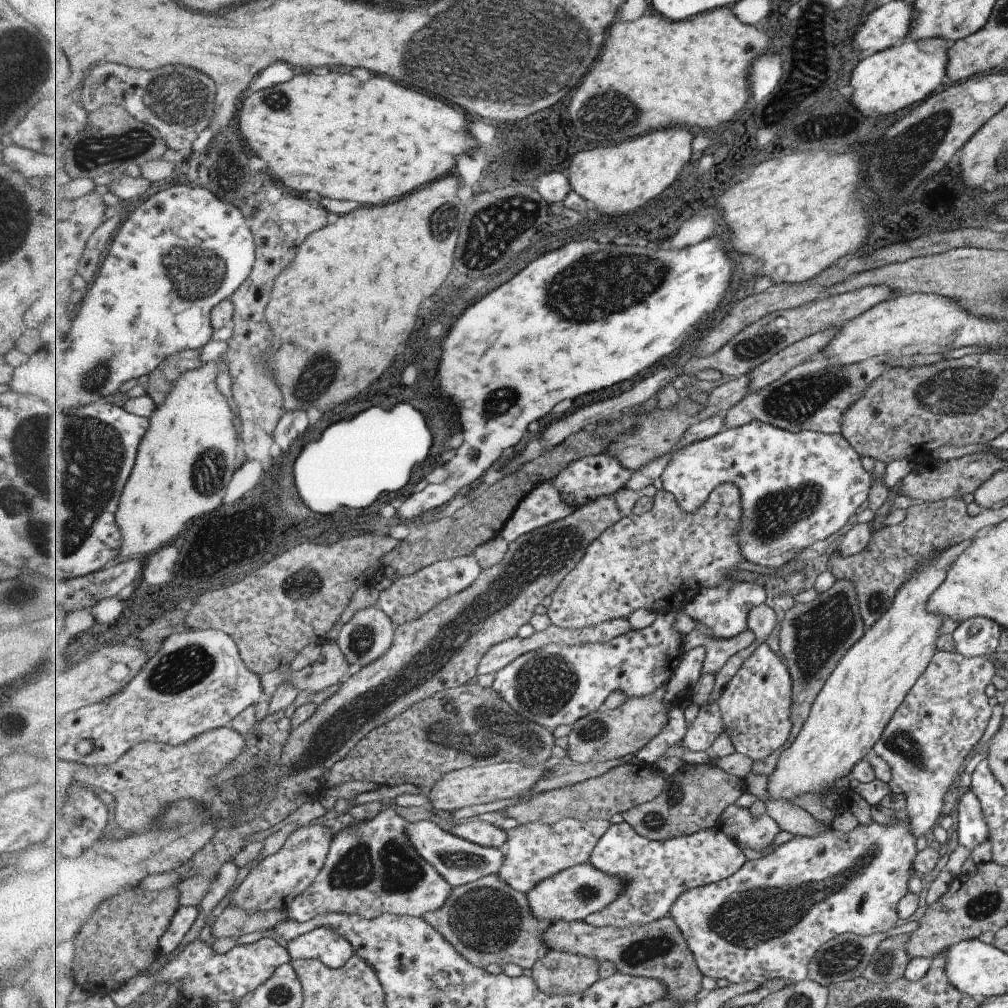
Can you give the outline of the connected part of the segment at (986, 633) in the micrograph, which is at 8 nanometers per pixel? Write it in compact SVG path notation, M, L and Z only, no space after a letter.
M972 617L962 621L953 632L956 650L969 659L990 654L998 648L1002 627L986 617Z

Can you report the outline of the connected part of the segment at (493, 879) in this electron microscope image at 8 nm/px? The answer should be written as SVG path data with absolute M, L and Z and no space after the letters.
M499 874L490 875L480 880L455 887L453 896L440 911L429 912L425 916L468 960L475 965L486 968L488 964L517 964L522 968L537 966L538 961L546 958L550 952L543 935L552 924L550 921L540 920L533 912L528 895L518 892L510 886Z

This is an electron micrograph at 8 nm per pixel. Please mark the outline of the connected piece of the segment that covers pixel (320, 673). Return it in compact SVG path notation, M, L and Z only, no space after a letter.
M337 640L337 643L323 644L321 658L301 671L282 673L280 670L275 670L262 678L265 682L266 693L270 696L274 696L284 683L294 683L301 688L301 691L319 692L344 680L343 678L350 674L350 668L352 668L352 663Z

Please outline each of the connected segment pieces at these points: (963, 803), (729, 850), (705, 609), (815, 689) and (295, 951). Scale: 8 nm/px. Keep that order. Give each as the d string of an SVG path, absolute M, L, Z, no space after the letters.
M970 790L958 800L958 842L974 850L982 842L990 841L989 824L985 819L978 797Z
M626 820L612 825L588 863L622 880L625 891L612 904L585 921L597 927L626 928L641 927L668 917L674 903L686 891L726 880L740 872L749 862L740 847L718 826L693 835L653 841L642 836Z
M726 581L720 587L706 587L700 590L687 605L688 614L712 629L714 639L731 639L749 629L749 616L754 607L768 600L765 584L758 582Z
M836 581L827 591L820 593L812 604L800 604L798 608L788 612L784 620L784 632L780 632L780 638L784 638L784 641L781 641L781 648L795 684L792 736L782 750L770 754L766 760L754 760L755 770L750 773L770 776L775 771L782 752L796 742L810 718L816 695L822 690L822 686L826 684L826 680L834 672L842 657L865 632L855 586L851 581Z
M329 927L297 938L288 944L294 959L320 959L329 967L339 969L356 955L355 946Z

